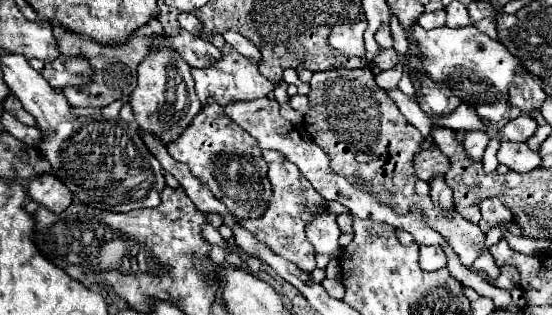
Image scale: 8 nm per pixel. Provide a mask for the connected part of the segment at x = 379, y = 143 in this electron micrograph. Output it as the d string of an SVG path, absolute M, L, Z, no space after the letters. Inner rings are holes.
M333 69L313 73L309 101L311 111L303 119L305 131L331 157L333 171L345 175L345 179L349 181L359 179L367 183L371 187L369 193L381 193L389 189L395 195L391 197L389 207L393 207L393 211L397 211L399 215L405 215L405 211L421 209L425 215L425 223L429 223L429 227L433 227L447 239L447 243L459 255L461 263L469 269L483 249L485 233L481 233L479 225L463 219L457 211L455 215L443 215L435 209L429 195L429 183L419 181L413 175L413 157L419 153L419 143L423 141L423 135L405 121L405 117L399 113L387 93L377 87L373 71ZM359 151L375 153L381 159L373 163L357 163L355 153Z

